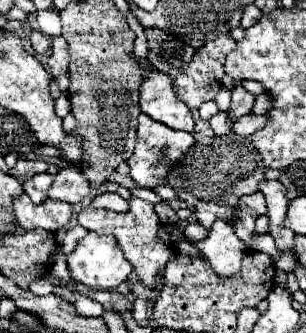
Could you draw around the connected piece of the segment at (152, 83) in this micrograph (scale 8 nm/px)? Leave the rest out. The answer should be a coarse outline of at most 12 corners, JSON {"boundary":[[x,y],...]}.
{"boundary":[[151,72],[139,88],[141,112],[169,128],[193,132],[191,110],[173,80]]}

